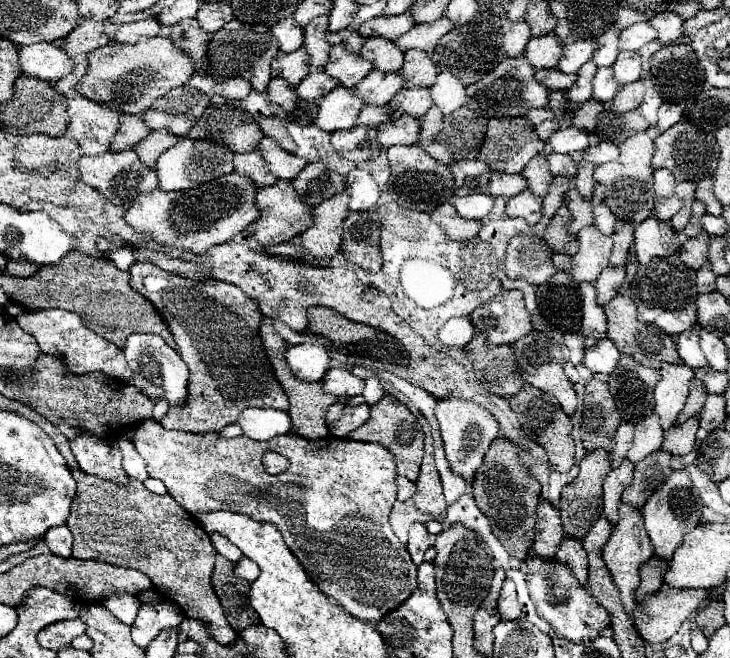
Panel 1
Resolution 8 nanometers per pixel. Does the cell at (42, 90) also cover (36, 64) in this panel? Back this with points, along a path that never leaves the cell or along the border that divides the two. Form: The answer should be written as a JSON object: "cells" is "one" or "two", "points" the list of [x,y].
{"cells":"two","points":[[22,74],[37,79],[45,79],[45,81],[55,82]]}

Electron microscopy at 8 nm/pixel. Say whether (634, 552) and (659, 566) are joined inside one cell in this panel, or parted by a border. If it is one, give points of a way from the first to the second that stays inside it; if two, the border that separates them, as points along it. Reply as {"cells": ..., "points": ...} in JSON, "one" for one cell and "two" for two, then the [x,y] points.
{"cells":"two","points":[[637,602],[635,597],[635,589],[637,589],[640,583],[639,567],[641,567],[643,563],[646,563],[654,554]]}

